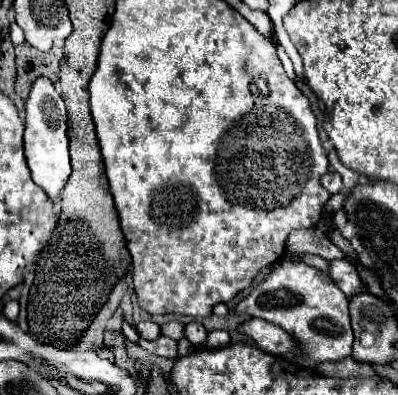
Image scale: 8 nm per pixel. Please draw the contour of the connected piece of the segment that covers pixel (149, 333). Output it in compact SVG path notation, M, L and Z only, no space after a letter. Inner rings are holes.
M138 322L136 324L136 332L144 340L156 340L160 336L160 326L154 324L154 322Z

